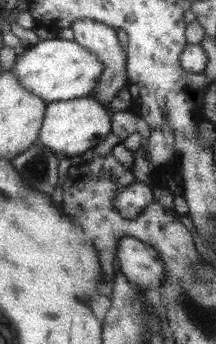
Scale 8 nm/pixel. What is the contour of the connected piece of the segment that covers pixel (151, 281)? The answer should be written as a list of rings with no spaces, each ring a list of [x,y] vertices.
[[[123,236],[117,242],[115,256],[119,260],[119,272],[123,272],[133,286],[157,290],[165,280],[165,266],[159,252],[137,238]]]

